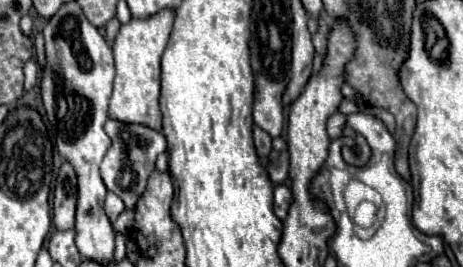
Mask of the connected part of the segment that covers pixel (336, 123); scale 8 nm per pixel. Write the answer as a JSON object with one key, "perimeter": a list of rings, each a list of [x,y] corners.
{"perimeter":[[[342,113],[330,115],[328,121],[326,121],[328,137],[330,137],[330,139],[338,139],[338,137],[342,135],[342,129],[344,129],[344,115],[342,115]]]}

